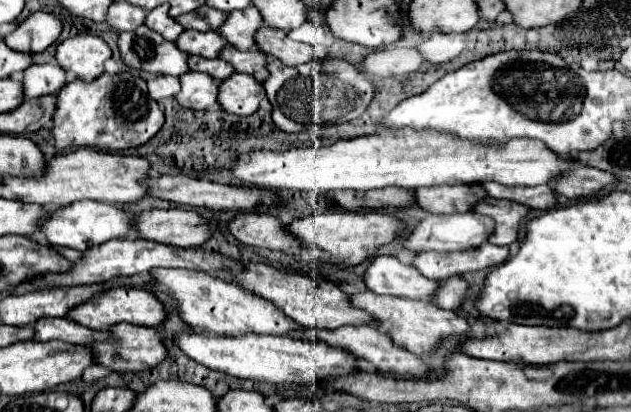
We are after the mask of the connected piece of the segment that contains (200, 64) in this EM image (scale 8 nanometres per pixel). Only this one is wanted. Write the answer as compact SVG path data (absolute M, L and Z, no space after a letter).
M194 55L188 57L188 67L190 67L190 71L206 73L218 81L224 81L226 77L230 77L234 73L232 65L222 59L206 59L206 57L194 57Z

